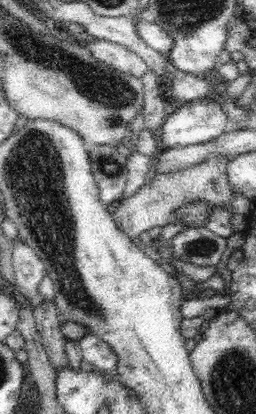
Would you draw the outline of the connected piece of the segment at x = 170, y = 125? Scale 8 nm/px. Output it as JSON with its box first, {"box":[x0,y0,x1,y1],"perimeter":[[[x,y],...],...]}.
{"box":[159,96,228,149],"perimeter":[[[215,96],[179,104],[169,110],[163,126],[159,128],[159,149],[205,144],[215,140],[223,134],[228,121]]]}

